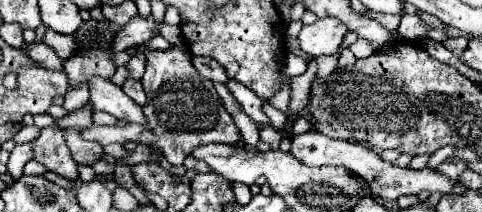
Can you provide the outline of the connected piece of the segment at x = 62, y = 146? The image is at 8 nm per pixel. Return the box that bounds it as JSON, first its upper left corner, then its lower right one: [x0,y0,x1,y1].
[33,126,77,180]

